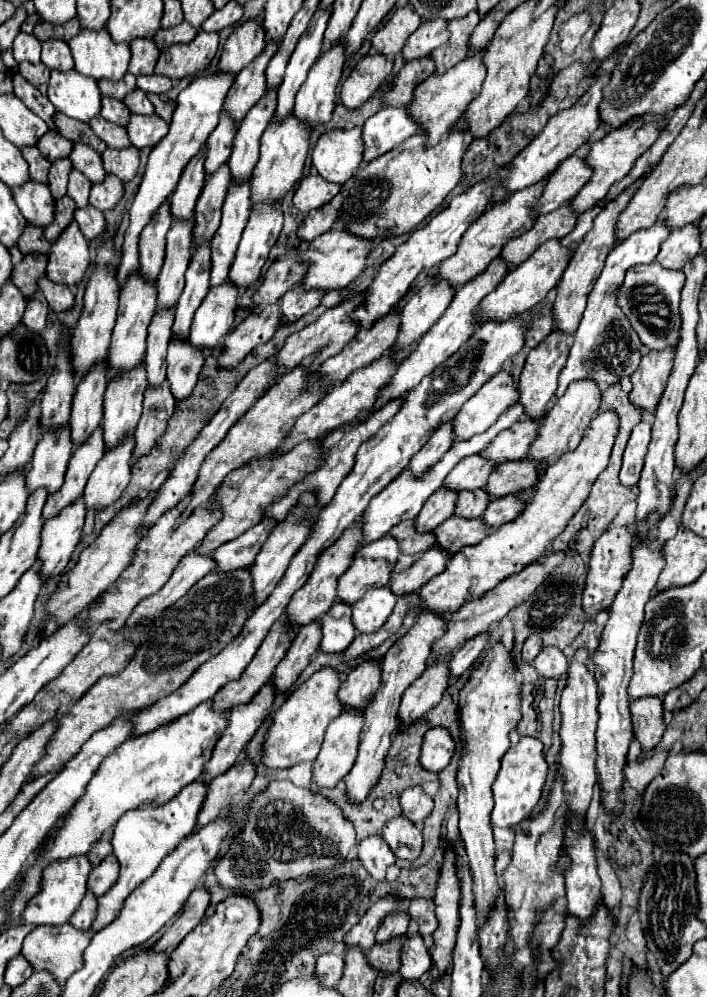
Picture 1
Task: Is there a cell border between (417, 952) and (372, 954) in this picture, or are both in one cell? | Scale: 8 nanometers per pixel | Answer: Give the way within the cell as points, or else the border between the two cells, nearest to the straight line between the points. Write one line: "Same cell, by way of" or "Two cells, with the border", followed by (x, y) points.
Two cells, with the border (399, 970), (399, 967), (401, 966), (402, 946), (404, 940), (406, 940), (407, 938), (407, 935)

